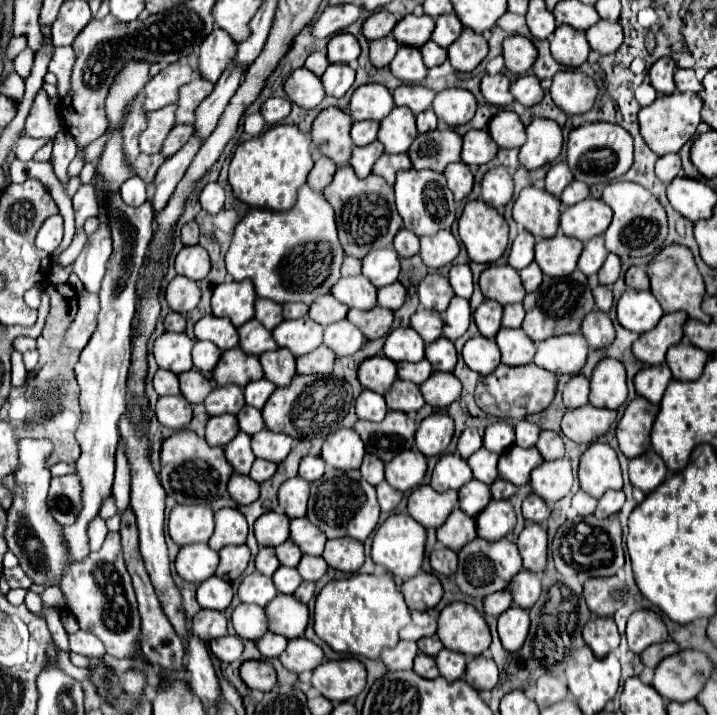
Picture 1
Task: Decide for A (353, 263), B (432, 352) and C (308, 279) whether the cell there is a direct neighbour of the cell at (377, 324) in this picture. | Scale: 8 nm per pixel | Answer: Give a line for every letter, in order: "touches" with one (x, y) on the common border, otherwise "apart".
A: apart
B: apart
C: apart

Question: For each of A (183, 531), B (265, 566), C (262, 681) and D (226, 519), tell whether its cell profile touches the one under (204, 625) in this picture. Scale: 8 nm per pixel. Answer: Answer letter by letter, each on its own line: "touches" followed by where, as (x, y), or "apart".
A: apart
B: apart
C: apart
D: apart

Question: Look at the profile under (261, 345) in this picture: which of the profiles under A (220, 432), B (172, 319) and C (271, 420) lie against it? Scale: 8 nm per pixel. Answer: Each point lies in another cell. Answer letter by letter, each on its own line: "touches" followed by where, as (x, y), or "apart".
A: apart
B: apart
C: apart

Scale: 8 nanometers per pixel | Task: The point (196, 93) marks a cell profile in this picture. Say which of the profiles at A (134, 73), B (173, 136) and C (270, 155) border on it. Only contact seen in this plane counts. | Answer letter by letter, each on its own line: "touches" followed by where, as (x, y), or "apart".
A: apart
B: touches (184, 124)
C: apart

